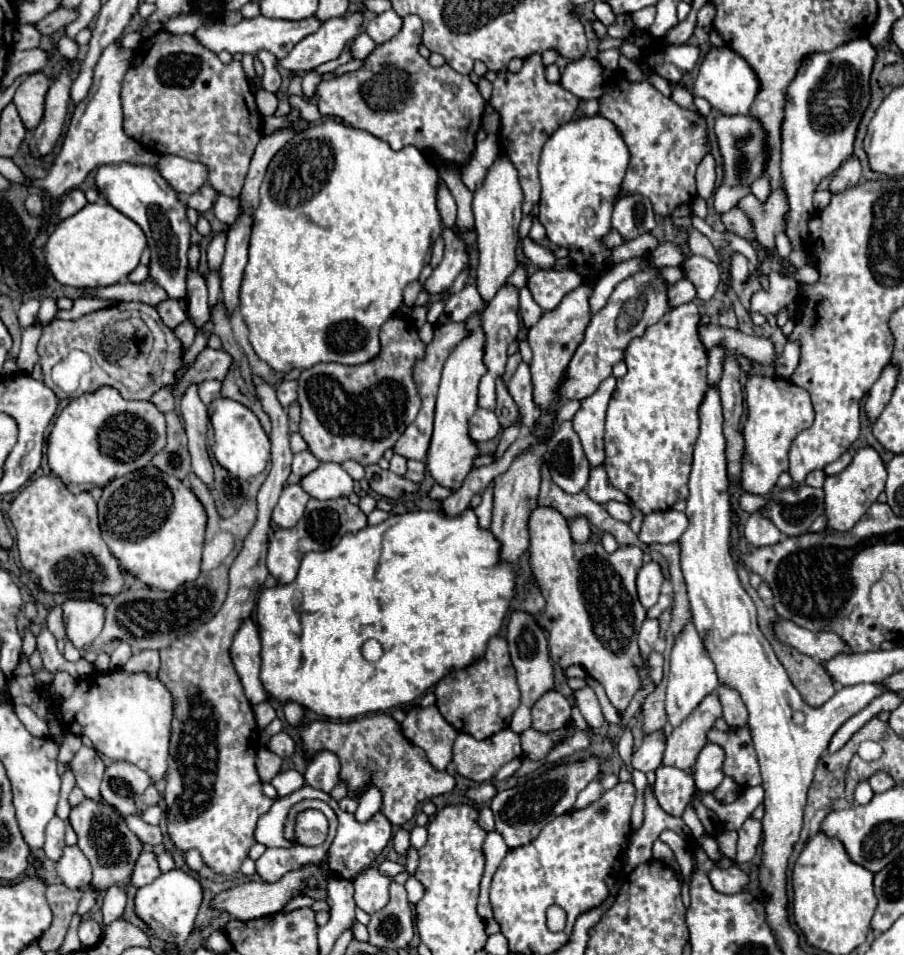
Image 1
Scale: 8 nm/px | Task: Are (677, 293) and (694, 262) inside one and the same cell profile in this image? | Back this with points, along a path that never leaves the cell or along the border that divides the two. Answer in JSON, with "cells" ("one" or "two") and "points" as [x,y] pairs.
{"cells":"two","points":[[685,277],[688,280],[690,280],[690,282],[692,282],[693,284],[693,287],[696,288],[696,300]]}

